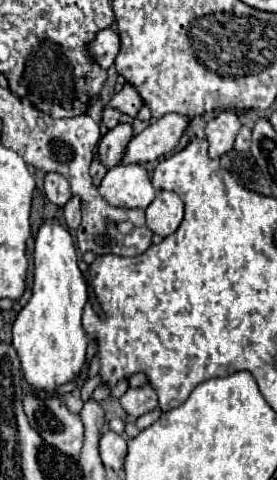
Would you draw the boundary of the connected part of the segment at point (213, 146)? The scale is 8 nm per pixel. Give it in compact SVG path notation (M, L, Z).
M232 109L222 111L220 115L212 117L206 125L206 139L210 143L210 157L220 157L220 155L232 151L234 139L236 139L236 133L240 131L240 127L242 127L240 117Z

